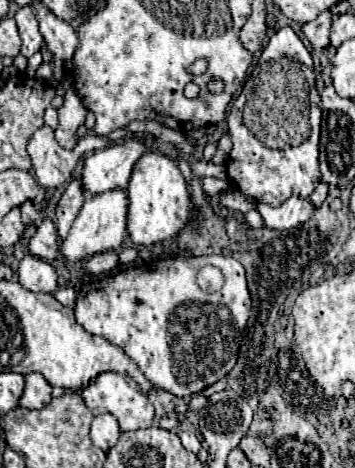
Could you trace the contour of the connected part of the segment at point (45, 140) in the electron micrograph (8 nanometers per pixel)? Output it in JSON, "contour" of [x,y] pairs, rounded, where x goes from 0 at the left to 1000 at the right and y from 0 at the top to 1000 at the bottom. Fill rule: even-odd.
{"contour":[[[118,269],[90,286],[79,303],[79,329],[90,338],[96,380],[124,402],[169,402],[180,389],[197,385],[231,325],[270,321],[304,308],[315,303],[304,303],[299,295],[287,299],[276,291],[259,291],[225,299],[225,308],[208,321],[186,321],[152,299],[152,278],[141,269]],[[237,303],[242,316],[231,316]]]}

